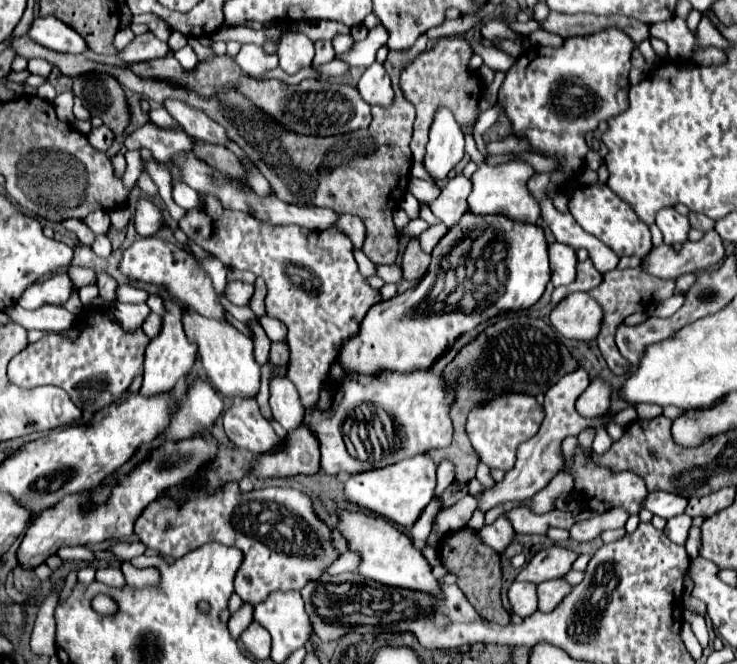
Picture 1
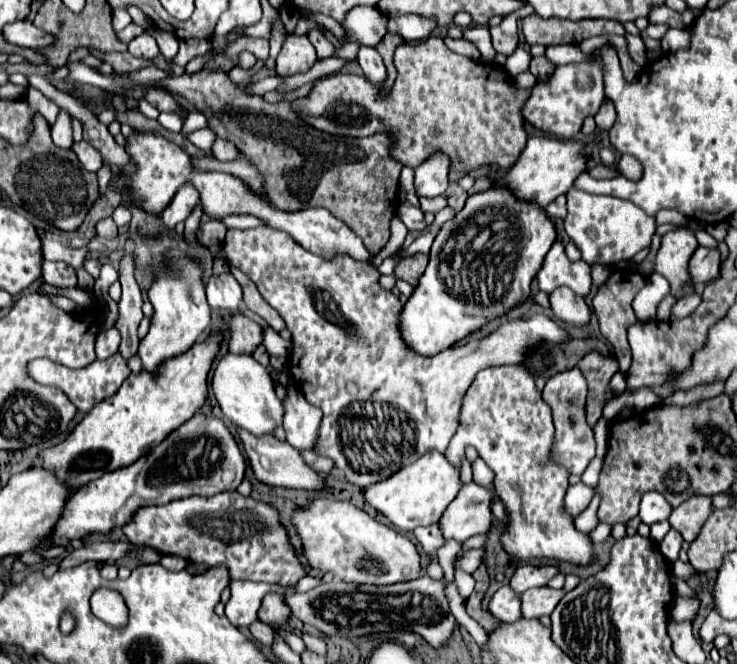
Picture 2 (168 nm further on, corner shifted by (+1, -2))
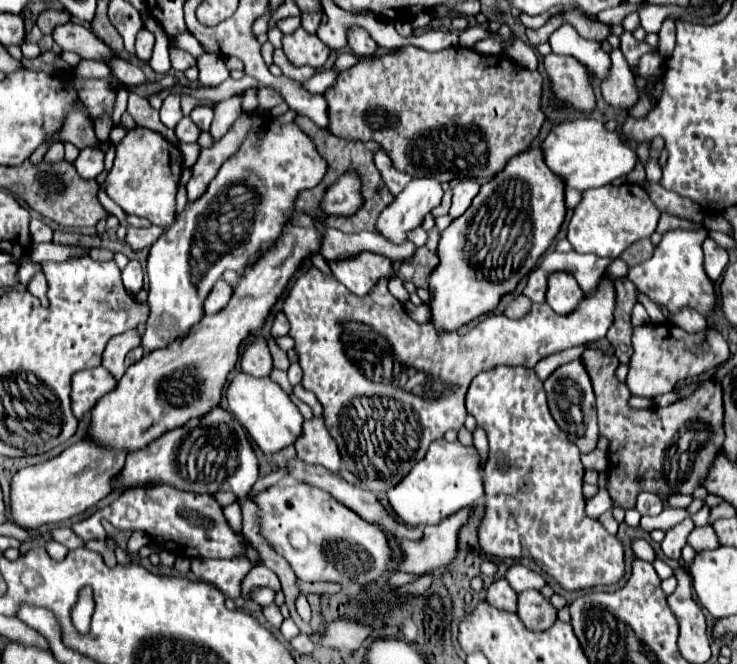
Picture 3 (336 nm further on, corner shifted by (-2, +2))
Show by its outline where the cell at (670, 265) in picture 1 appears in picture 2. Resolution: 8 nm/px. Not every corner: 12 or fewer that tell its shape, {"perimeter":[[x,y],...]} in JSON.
{"perimeter":[[698,247],[688,263],[694,283],[720,273],[718,249]]}

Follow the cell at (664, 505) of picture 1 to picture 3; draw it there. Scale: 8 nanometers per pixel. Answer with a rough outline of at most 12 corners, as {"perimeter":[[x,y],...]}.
{"perimeter":[[641,491],[635,509],[641,515],[659,515],[663,501]]}

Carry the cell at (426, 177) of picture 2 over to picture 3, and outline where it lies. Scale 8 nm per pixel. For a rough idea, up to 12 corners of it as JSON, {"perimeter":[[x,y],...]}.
{"perimeter":[[413,179],[377,219],[401,245],[441,203],[435,179]]}

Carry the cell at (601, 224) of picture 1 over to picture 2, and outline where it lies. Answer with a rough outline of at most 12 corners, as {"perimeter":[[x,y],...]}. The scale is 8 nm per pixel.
{"perimeter":[[578,189],[564,229],[592,263],[650,247],[656,221],[638,205]]}

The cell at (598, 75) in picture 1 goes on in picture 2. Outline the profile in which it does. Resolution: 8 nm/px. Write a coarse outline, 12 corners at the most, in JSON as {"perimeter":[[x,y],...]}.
{"perimeter":[[600,57],[536,81],[522,117],[558,139],[580,135],[604,95]]}

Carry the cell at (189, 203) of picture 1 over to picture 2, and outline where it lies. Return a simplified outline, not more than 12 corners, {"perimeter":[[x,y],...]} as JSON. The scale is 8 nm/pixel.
{"perimeter":[[186,183],[162,213],[166,227],[174,229],[198,207],[199,193]]}

